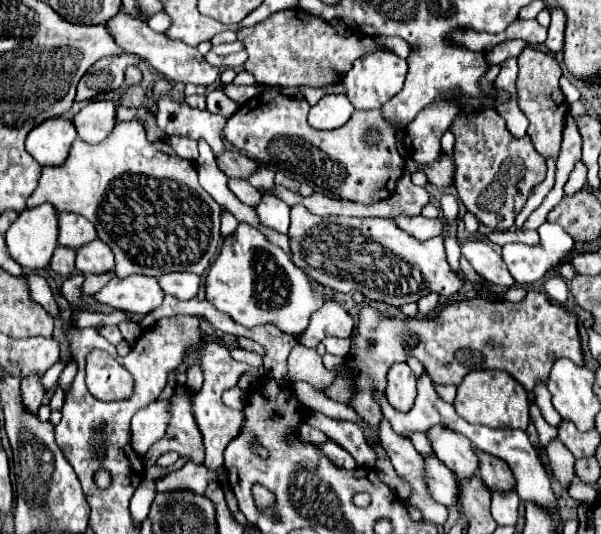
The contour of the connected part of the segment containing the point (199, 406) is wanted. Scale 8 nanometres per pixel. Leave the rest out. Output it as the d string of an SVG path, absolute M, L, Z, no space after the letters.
M203 343L201 351L197 351L199 355L199 361L201 361L201 369L203 369L203 375L205 375L205 383L203 383L203 389L191 399L191 405L193 405L193 417L197 421L197 427L203 435L203 443L205 443L205 467L207 469L219 469L223 465L223 451L225 447L241 433L241 427L243 427L243 413L239 411L233 411L229 407L223 405L221 401L221 395L225 389L233 387L239 377L245 373L245 371L251 371L253 377L261 377L261 371L259 369L253 369L245 363L239 363L235 361L227 347L221 345L221 343Z

